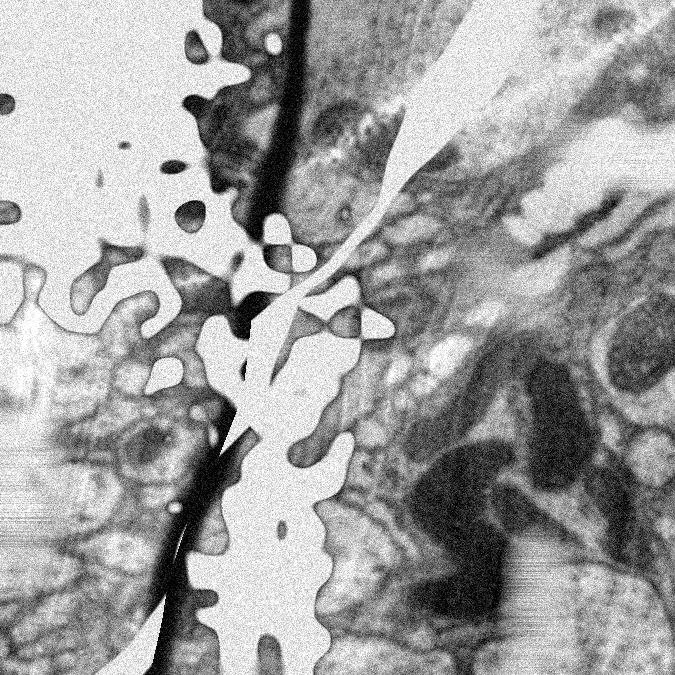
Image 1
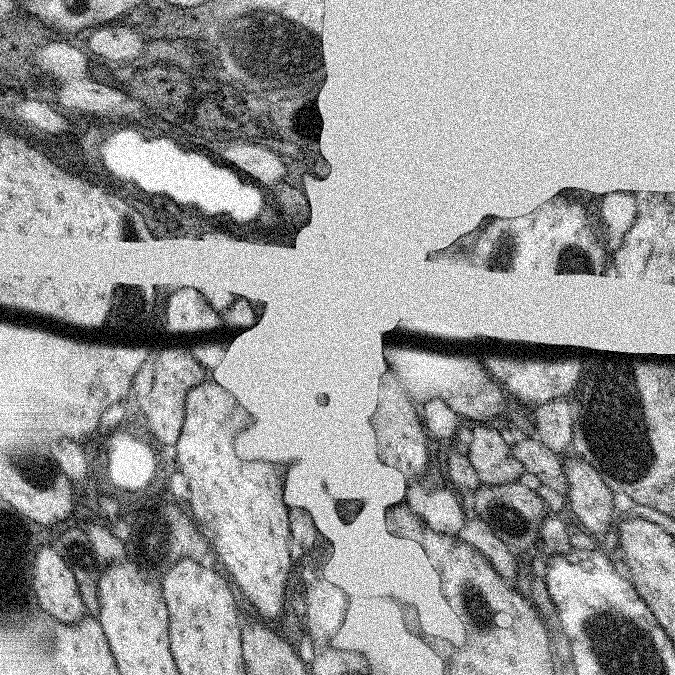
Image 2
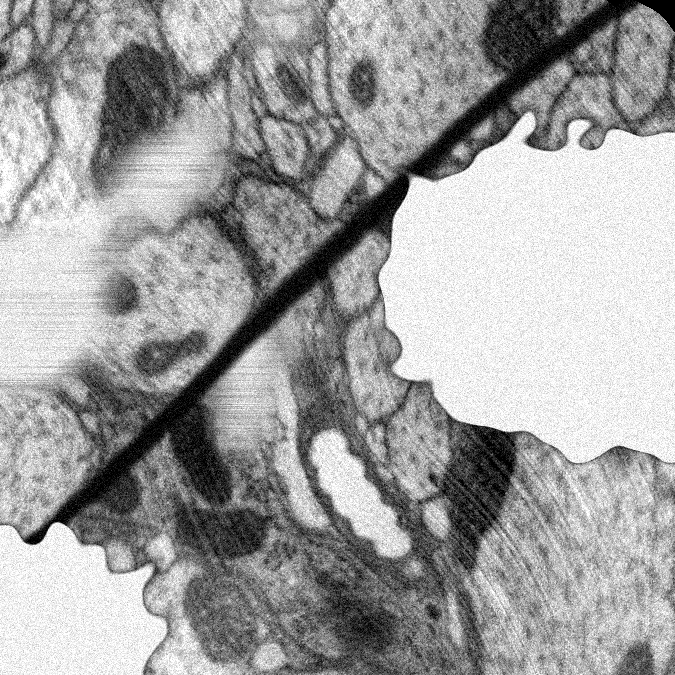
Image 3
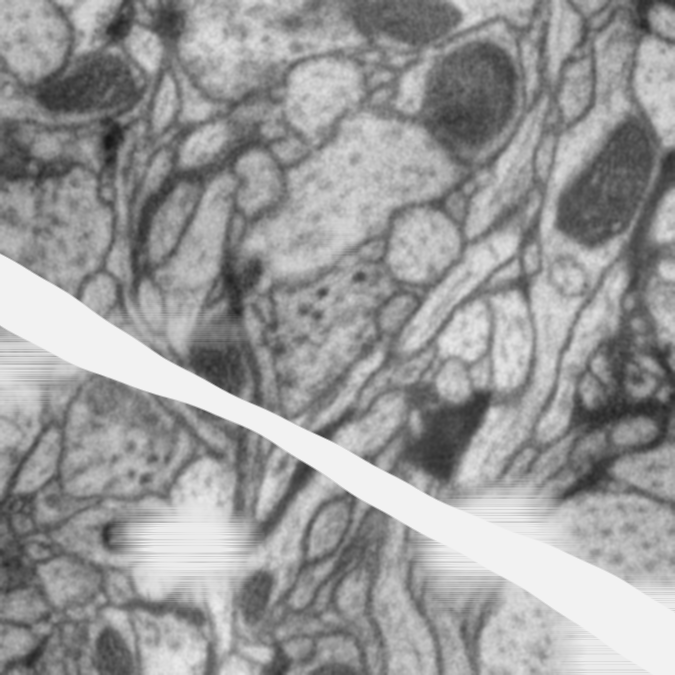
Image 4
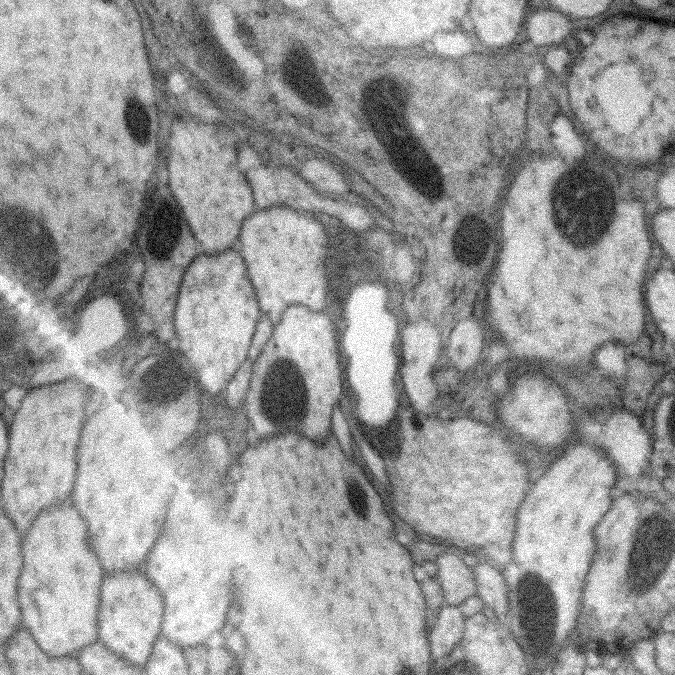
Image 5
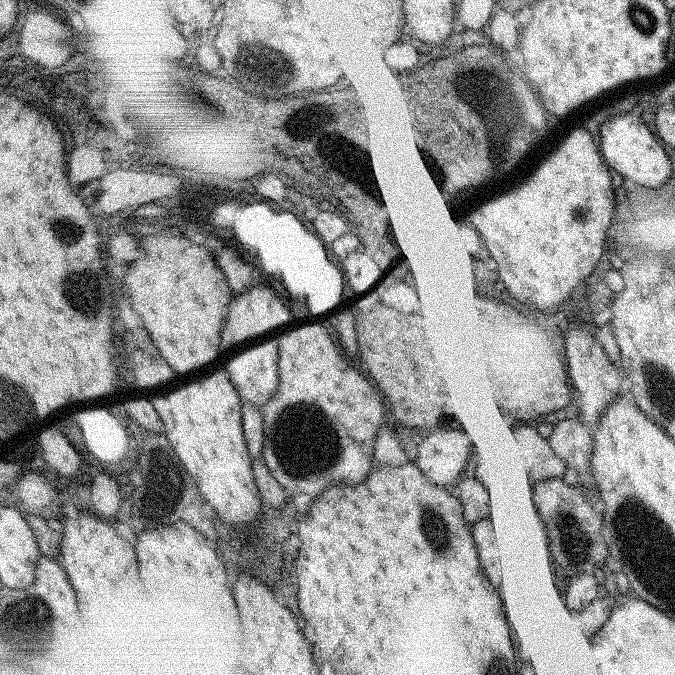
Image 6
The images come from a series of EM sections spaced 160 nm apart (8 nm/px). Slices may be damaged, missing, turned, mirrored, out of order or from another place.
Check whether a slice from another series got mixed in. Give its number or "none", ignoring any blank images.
4

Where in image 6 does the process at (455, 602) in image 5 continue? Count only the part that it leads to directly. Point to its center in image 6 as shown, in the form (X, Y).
(532, 454)

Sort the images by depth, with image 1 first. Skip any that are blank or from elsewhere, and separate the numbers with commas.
1, 2, 3, 6, 5

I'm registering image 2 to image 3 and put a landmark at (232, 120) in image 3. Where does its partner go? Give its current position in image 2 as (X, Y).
(553, 469)

